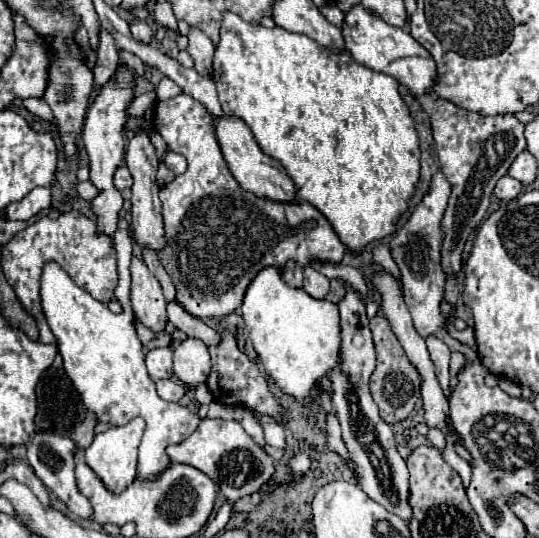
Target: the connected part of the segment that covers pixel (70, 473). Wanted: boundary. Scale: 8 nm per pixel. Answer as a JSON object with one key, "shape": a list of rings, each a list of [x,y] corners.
{"shape":[[[38,430],[30,442],[28,442],[28,452],[26,458],[34,470],[34,474],[50,488],[50,492],[76,516],[80,518],[92,518],[92,506],[90,502],[80,494],[76,486],[76,476],[74,476],[74,452],[76,452],[76,442],[68,436],[62,436],[54,430]]]}

